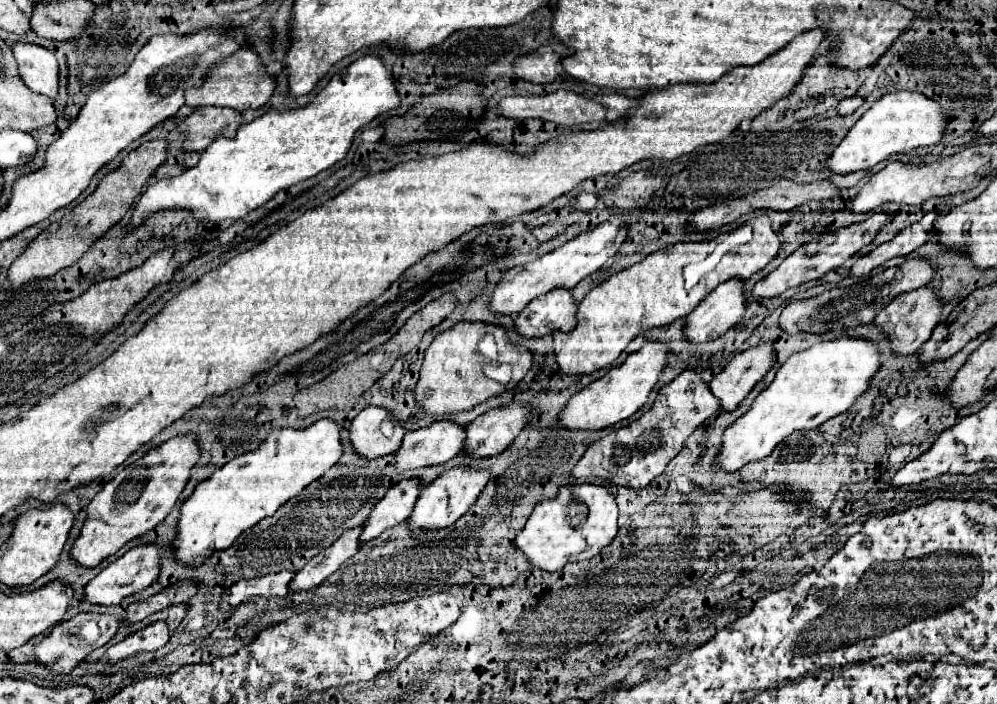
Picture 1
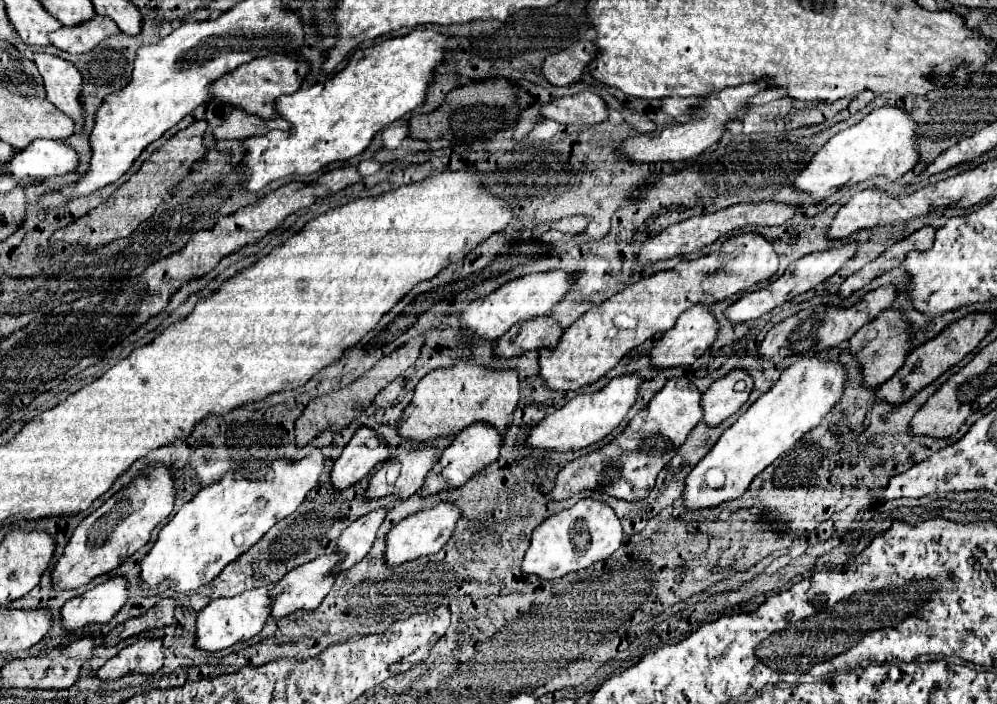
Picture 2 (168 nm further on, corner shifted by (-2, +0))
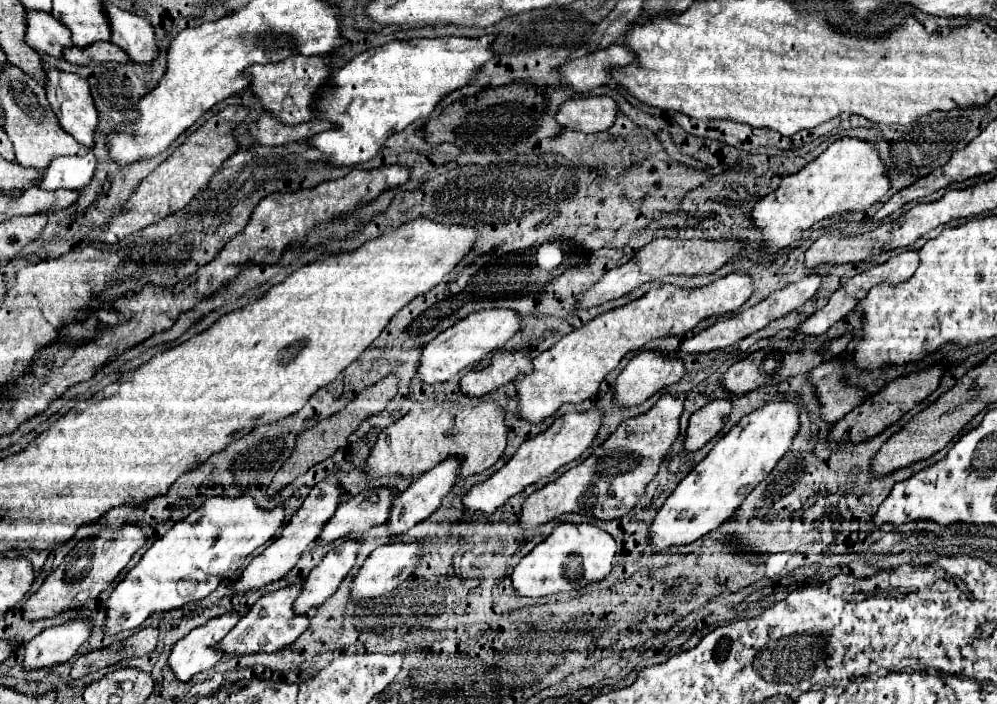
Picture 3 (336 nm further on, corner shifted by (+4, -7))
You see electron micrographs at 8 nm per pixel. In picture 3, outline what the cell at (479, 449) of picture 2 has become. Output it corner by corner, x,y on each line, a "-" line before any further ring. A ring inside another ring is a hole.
450,458
450,460
444,460
442,464
438,464
436,468
428,470
426,474
418,476
400,496
394,498
394,504
392,504
392,510
390,510
390,516
386,520
386,526
388,526
388,536
398,536
398,534
404,534
406,530
410,530
414,524
426,520
432,512
436,512
436,508
440,506
442,498
450,492
450,488
454,486
456,482
456,476
458,476
458,468
460,468
460,460
458,458

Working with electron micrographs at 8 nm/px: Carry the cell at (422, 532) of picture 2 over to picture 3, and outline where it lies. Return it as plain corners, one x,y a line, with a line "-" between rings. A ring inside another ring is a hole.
384,544
384,546
378,546
364,560
358,574
354,576
354,582
352,582
352,588
350,588
352,598
356,602
364,602
364,600
370,600
370,598
384,596
384,594
392,592
400,582
404,582
414,572
416,564
422,558
420,550
422,550
422,544

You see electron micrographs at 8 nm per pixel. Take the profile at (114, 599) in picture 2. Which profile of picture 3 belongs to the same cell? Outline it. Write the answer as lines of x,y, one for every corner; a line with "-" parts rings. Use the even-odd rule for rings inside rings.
70,620
66,624
46,628
24,646
22,668
32,672
64,664
76,654
76,650
86,642
90,634
90,620

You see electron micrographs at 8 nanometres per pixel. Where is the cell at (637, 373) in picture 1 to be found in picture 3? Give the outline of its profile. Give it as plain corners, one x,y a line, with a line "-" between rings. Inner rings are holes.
592,408
590,412
578,414
578,412
570,412
564,414
560,418
554,420
554,424
542,432
538,438
530,438
526,440
516,452
514,456
494,474
490,476
486,482
482,484
474,484
462,498
462,506
466,512
470,514
484,514
490,516
494,514
500,506
506,504
508,498
520,494
526,486
550,476
552,472
556,472
560,466
576,460
586,448
590,448
590,444
594,442
598,428
600,428
600,410

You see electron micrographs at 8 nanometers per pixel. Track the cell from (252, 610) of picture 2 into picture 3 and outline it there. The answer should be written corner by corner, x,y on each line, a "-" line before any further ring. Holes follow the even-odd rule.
230,612
194,628
188,636
178,640
168,656
168,666
174,678
186,684
198,672
210,670
222,658
218,652
214,652
214,646
230,632
230,628
234,628
238,620
240,616

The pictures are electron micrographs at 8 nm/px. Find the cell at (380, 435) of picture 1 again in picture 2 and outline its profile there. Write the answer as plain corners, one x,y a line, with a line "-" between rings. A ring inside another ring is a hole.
358,427
342,455
334,463
332,483
336,489
344,489
368,475
376,465
390,459
394,447
386,445
372,427

